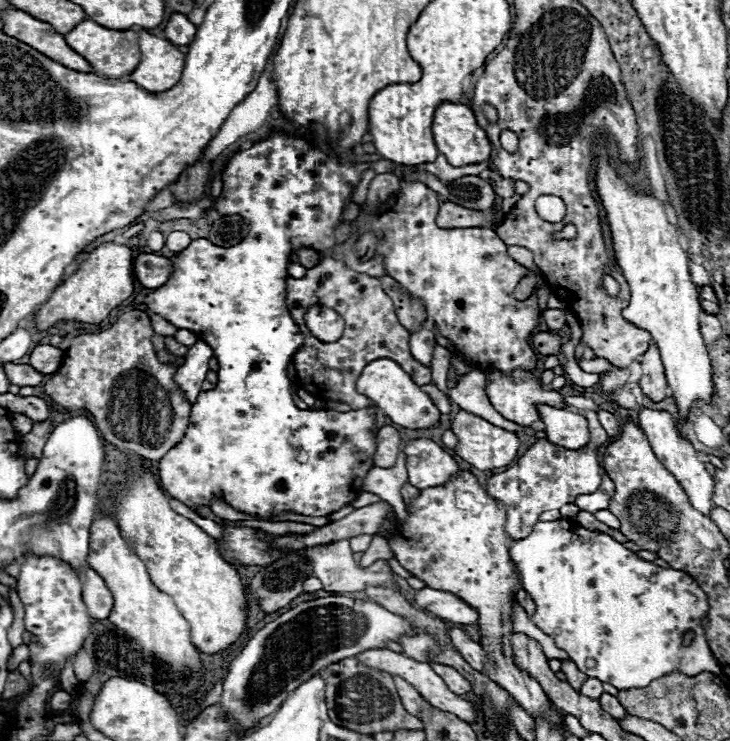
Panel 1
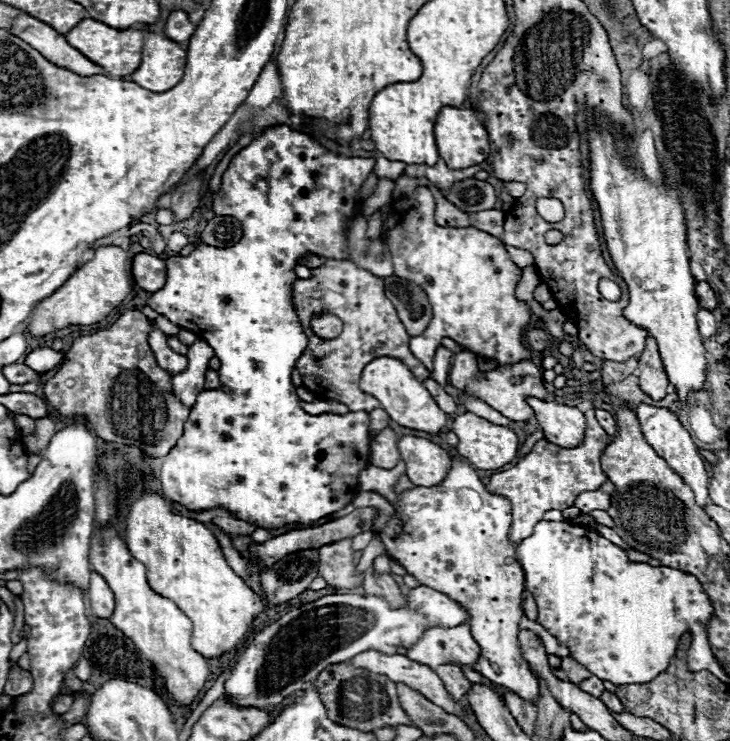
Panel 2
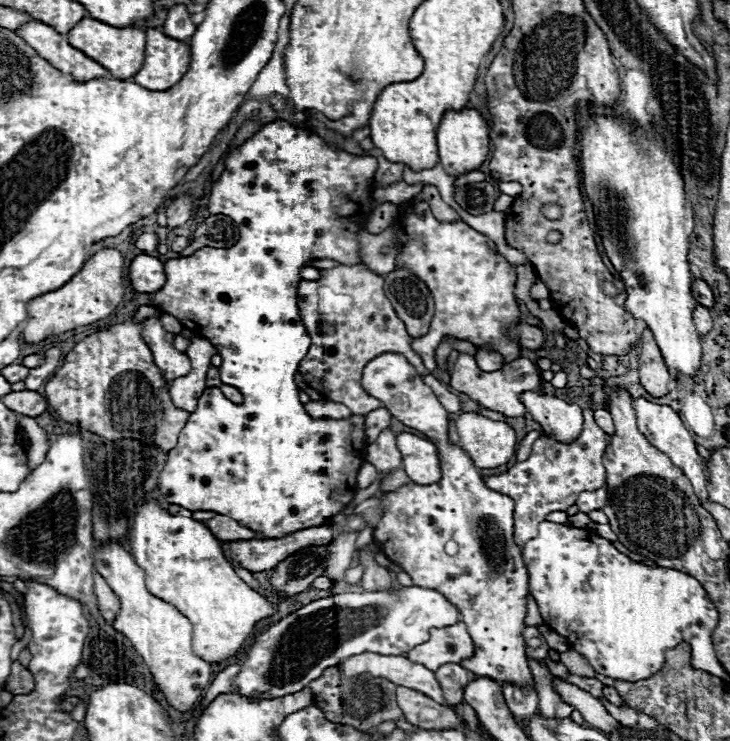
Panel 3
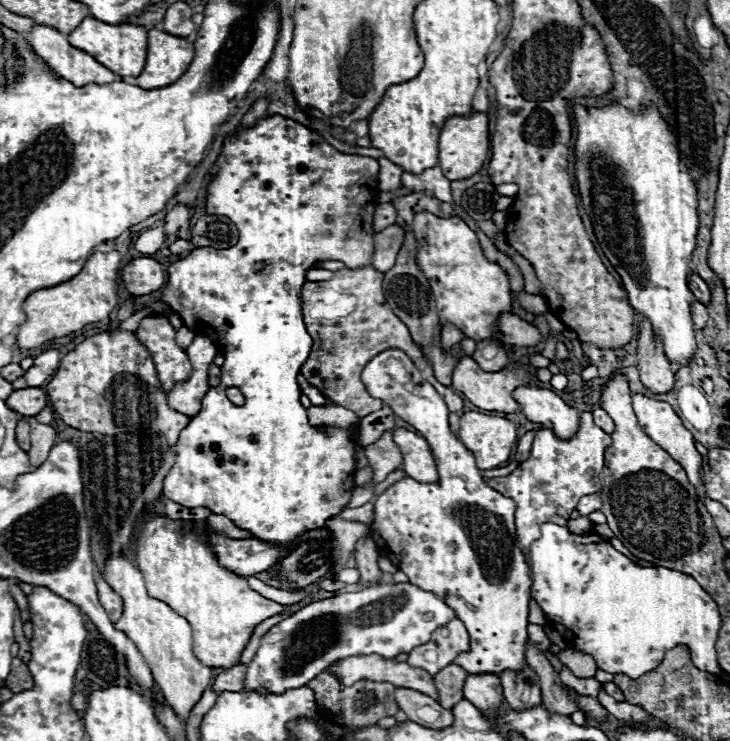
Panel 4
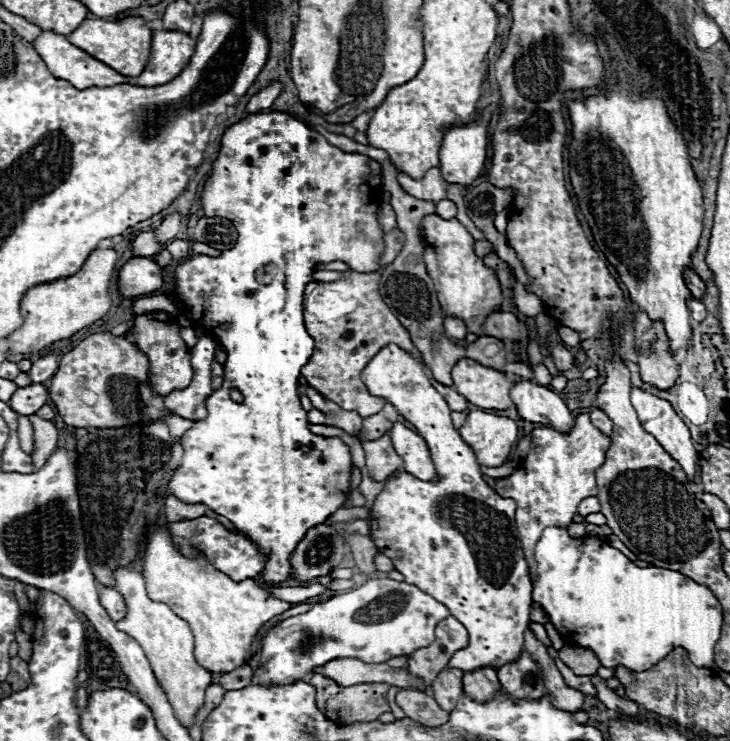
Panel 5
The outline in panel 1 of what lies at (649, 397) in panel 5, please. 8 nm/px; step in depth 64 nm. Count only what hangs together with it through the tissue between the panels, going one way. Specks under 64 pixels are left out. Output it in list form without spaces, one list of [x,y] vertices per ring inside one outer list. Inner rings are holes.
[[[642,408],[638,412],[638,424],[640,428],[644,430],[652,450],[656,452],[656,456],[660,456],[662,464],[676,476],[676,480],[680,480],[682,488],[688,492],[690,496],[690,502],[692,506],[698,510],[698,512],[704,512],[708,516],[710,508],[712,508],[712,492],[714,492],[714,482],[712,482],[712,476],[706,472],[704,464],[698,460],[698,452],[692,448],[690,440],[684,438],[678,428],[676,428],[676,422],[674,418],[664,412],[664,410],[652,410],[652,408]]]

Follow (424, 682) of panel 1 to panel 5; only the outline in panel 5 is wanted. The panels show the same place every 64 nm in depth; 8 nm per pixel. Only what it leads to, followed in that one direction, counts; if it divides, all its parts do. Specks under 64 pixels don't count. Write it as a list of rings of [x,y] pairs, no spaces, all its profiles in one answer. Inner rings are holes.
[[[352,658],[330,660],[324,666],[314,668],[314,672],[332,678],[340,686],[354,686],[354,684],[368,684],[368,682],[374,682],[374,684],[376,682],[388,682],[390,686],[400,686],[400,688],[408,688],[408,686],[416,684],[418,690],[426,690],[426,688],[420,688],[418,680],[412,680],[408,670],[390,668],[388,664],[368,664],[368,662],[352,660]]]

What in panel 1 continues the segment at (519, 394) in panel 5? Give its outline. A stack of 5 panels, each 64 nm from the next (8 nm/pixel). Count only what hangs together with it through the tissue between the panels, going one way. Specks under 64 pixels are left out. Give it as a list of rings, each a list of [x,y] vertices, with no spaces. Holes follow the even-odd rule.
[[[538,404],[538,414],[546,426],[546,438],[552,444],[564,446],[568,450],[580,450],[584,444],[588,444],[588,426],[580,412]]]

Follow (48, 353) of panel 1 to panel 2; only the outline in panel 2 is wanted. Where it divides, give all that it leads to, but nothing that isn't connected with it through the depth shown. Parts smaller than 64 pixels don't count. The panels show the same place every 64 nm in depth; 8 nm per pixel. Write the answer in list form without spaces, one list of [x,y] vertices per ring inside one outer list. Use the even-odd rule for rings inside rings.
[[[38,348],[26,356],[24,364],[36,372],[48,372],[62,362],[62,356],[62,352],[54,352],[52,348]]]

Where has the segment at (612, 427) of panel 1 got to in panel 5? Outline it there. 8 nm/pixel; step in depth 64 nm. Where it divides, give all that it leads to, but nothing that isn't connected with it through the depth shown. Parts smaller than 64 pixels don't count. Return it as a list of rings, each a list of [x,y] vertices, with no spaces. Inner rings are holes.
[[[592,408],[592,412],[590,412],[590,420],[592,420],[592,424],[594,424],[596,428],[600,428],[606,436],[612,432],[612,420],[610,420],[602,410]]]

